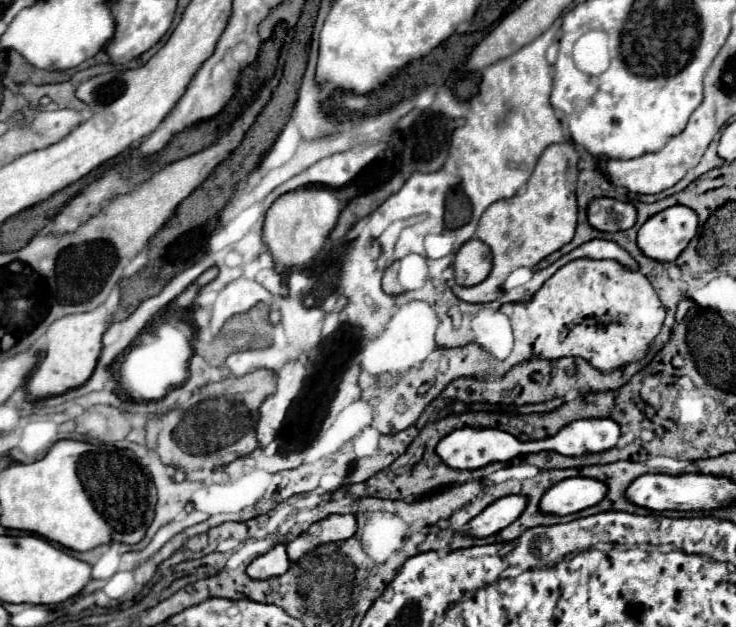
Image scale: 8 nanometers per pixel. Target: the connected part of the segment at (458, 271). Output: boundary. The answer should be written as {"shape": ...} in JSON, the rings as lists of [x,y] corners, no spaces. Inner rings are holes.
{"shape":[[[481,240],[465,242],[455,254],[453,270],[459,286],[475,286],[483,282],[491,272],[491,250]]]}

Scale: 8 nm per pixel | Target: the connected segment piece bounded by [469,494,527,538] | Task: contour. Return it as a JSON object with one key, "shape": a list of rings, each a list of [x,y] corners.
{"shape":[[[511,494],[495,500],[489,504],[479,516],[475,516],[469,524],[469,532],[477,538],[485,538],[491,534],[497,534],[499,530],[507,528],[511,522],[515,522],[521,514],[523,508],[527,506],[527,496],[523,494]]]}

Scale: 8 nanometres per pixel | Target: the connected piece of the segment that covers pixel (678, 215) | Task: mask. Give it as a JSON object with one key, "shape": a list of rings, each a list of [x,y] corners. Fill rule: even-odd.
{"shape":[[[671,206],[649,218],[637,236],[645,256],[659,262],[673,262],[697,234],[699,218],[687,206]]]}

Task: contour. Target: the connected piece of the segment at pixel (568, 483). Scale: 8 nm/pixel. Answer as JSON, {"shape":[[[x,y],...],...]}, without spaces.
{"shape":[[[585,476],[567,478],[549,488],[541,498],[541,512],[545,514],[575,514],[589,506],[595,506],[607,494],[607,484]]]}

